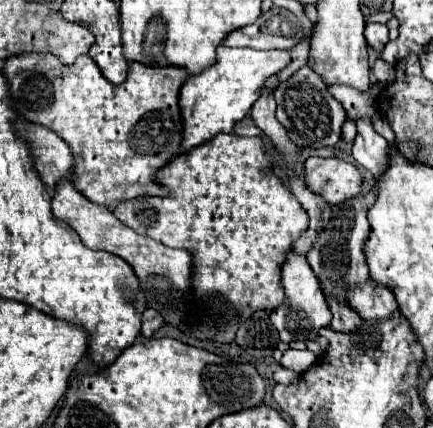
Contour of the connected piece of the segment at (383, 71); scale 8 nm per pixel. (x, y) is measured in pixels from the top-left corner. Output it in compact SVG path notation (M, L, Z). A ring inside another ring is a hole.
M375 50L375 64L373 64L373 74L375 74L375 78L377 78L378 82L384 84L391 84L395 81L395 68L393 68L393 64L385 62L377 50Z

